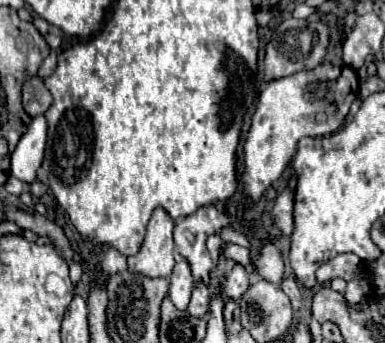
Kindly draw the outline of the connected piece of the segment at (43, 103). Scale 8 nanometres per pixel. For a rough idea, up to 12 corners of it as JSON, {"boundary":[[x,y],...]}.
{"boundary":[[39,76],[23,86],[23,106],[31,118],[49,110],[53,96]]}

